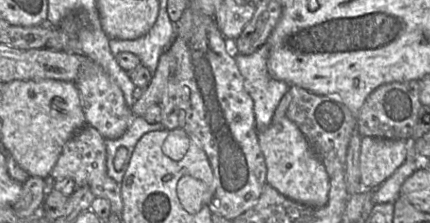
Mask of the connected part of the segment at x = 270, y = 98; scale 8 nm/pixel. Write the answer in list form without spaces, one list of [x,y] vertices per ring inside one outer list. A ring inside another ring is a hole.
[[[267,43],[251,55],[235,55],[245,89],[254,101],[254,116],[258,132],[270,126],[276,108],[290,89],[288,83],[274,79],[269,75],[267,70],[268,56],[269,46]]]

